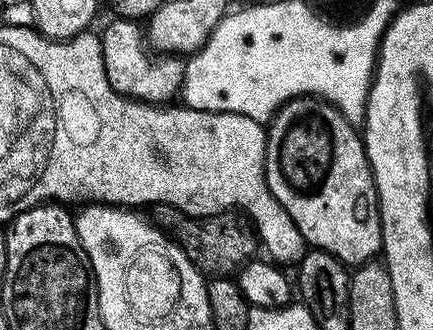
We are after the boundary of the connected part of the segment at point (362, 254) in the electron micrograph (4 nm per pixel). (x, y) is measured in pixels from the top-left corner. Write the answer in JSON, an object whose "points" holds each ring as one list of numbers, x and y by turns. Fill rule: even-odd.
{"points":[[298,96,294,100,287,100,275,112,274,119,269,121,266,134,266,185,272,198,276,198,276,202,280,202,280,206,284,206,284,210,288,210,288,218,292,218,292,222,296,222,296,230,300,230,300,234,306,239,310,248,324,250,347,266,357,266,373,261,381,253,382,215,378,213,378,191,374,185,374,175,370,173,370,159,366,156,366,146,359,129,351,124,346,115,333,104,327,104,321,98]]}

